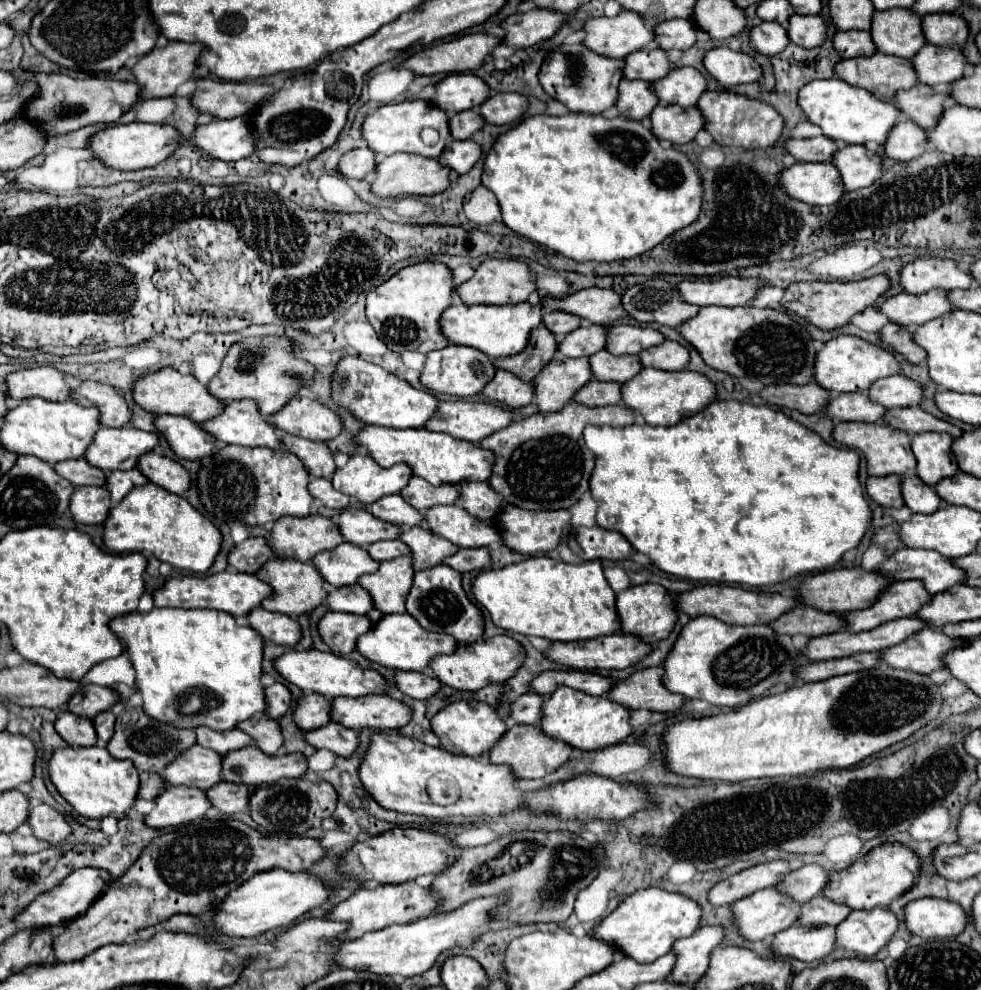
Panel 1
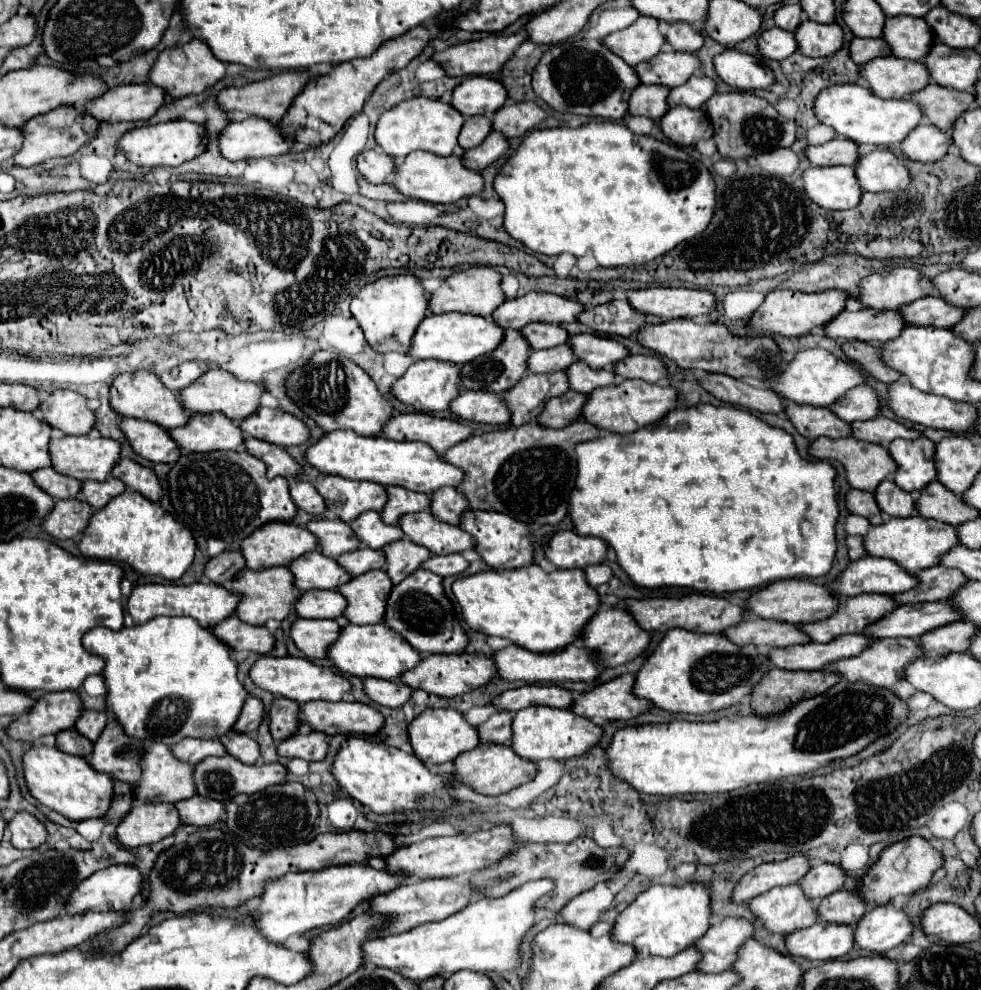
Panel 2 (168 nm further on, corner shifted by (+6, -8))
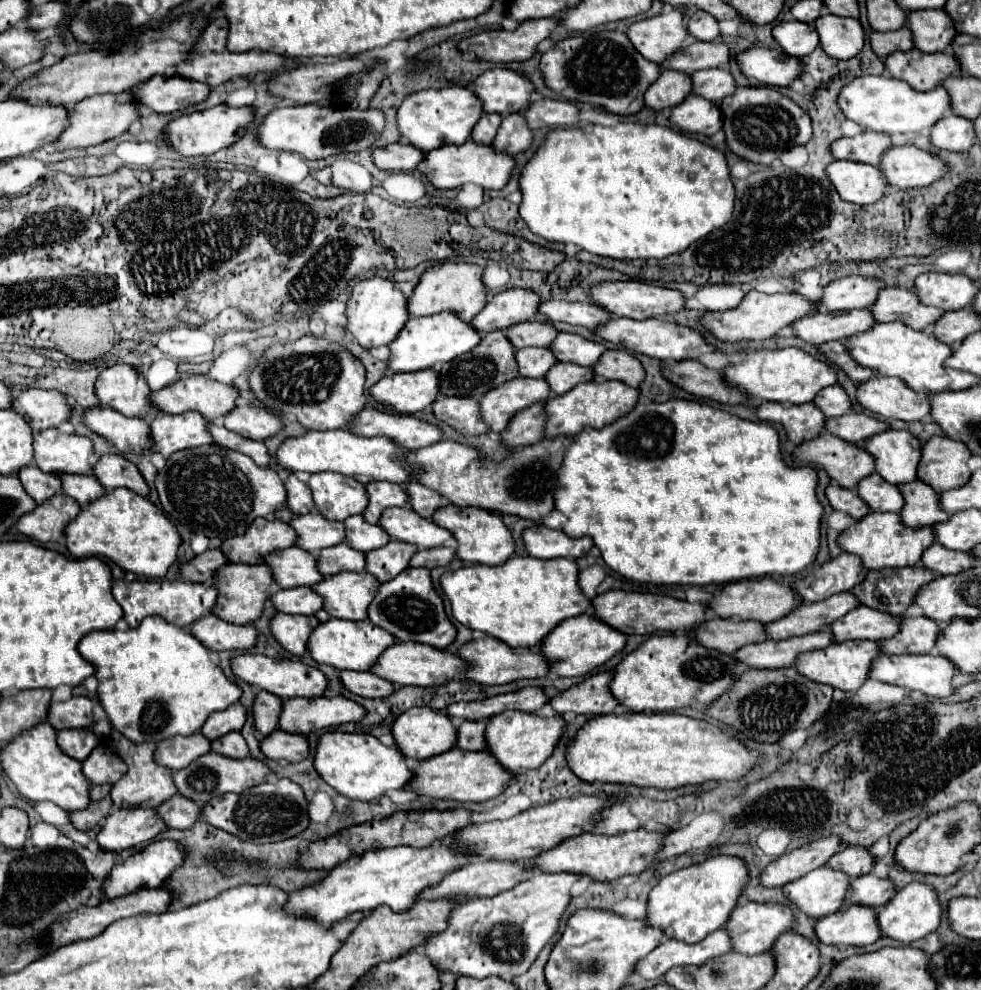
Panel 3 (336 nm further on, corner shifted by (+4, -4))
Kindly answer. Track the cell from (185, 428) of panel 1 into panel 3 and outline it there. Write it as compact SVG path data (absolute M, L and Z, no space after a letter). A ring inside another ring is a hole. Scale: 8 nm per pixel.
M102 406L84 414L84 424L106 440L112 440L122 454L152 454L152 432L142 418L128 418L114 408Z

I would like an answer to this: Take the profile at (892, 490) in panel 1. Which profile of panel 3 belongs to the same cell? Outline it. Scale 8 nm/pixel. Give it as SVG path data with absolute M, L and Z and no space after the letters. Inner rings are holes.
M832 482L828 488L826 488L826 496L832 504L834 510L842 510L854 518L864 518L868 516L872 510L864 504L864 500L860 500L860 496L854 492L854 490L846 490L842 486L838 486L836 482Z

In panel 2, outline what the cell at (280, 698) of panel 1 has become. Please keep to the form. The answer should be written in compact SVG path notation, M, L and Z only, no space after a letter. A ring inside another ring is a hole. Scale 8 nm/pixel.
M248 696L246 702L244 702L244 708L236 720L236 724L232 726L232 730L236 732L244 732L248 736L254 736L258 726L260 726L260 720L264 718L264 706L258 698L254 696Z

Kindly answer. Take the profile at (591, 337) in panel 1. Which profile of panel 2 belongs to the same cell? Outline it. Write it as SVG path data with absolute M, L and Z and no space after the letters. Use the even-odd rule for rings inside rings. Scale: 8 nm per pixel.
M568 344L548 348L548 350L536 350L528 358L528 372L532 374L544 374L544 372L558 372L566 370L572 362L576 362L576 356L568 348Z

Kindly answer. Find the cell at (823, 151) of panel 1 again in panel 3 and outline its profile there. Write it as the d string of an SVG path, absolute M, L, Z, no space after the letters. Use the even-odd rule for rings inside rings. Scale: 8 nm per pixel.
M864 130L852 138L838 138L830 144L830 152L836 160L854 160L864 164L880 164L880 156L890 146L890 136L878 136Z

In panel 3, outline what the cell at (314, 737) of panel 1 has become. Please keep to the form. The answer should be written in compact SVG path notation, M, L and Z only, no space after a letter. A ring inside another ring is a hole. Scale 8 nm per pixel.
M274 730L260 742L260 750L270 760L290 760L300 762L308 756L310 744L302 734L290 734L282 730Z

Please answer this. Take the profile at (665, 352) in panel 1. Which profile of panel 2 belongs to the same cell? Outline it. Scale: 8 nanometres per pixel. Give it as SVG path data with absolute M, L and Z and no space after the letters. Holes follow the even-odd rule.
M640 354L640 356L626 356L614 364L614 372L620 378L638 378L646 382L658 382L666 376L666 368L660 358L654 354Z

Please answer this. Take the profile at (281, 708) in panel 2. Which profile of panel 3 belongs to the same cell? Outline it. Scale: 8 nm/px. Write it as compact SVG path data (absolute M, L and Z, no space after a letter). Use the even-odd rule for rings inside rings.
M260 690L254 700L254 722L260 736L268 736L278 730L278 720L282 712L282 700L270 692Z

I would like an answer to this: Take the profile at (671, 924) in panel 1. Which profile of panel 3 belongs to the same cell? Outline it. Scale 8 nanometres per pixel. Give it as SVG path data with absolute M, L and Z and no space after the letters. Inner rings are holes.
M712 856L698 866L688 866L664 876L648 894L646 926L660 928L670 940L696 944L728 920L740 890L746 884L746 864L734 856Z

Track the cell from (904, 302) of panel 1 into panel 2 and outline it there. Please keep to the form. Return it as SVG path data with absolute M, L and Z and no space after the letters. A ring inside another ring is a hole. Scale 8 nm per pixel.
M844 310L836 314L828 326L824 326L826 338L846 342L846 340L864 340L868 344L886 342L900 334L904 320L896 310Z

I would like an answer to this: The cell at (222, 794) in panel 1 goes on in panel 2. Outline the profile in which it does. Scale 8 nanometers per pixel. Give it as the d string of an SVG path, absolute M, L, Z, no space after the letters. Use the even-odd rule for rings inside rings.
M198 794L188 798L188 800L180 800L174 806L180 814L180 822L196 826L196 828L212 826L212 824L220 822L224 816L224 804L222 802L206 798L206 796L198 796Z

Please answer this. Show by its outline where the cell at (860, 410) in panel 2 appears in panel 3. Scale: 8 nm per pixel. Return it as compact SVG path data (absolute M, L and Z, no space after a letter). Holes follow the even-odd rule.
M838 384L830 386L830 388L824 388L820 394L818 394L818 400L814 400L814 404L818 408L822 408L822 412L828 416L828 418L834 418L834 416L844 416L852 410L852 404L850 404L850 396L846 394L846 390Z

